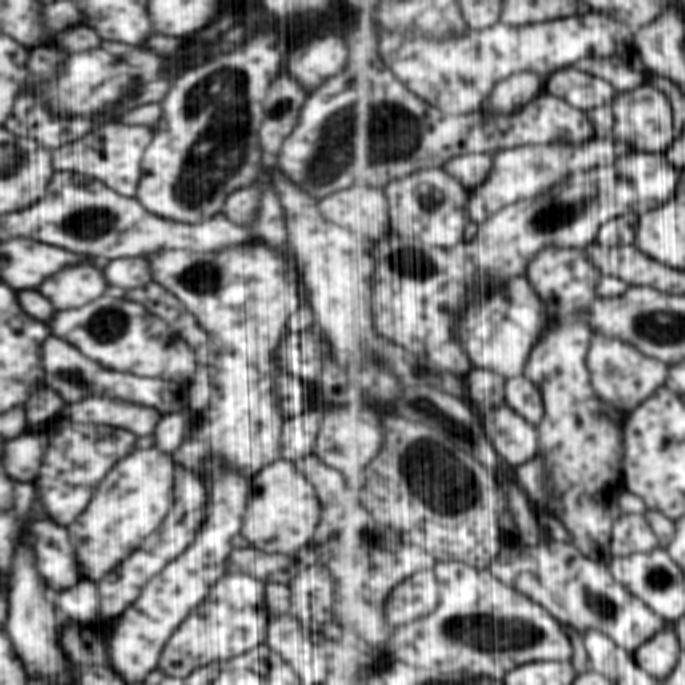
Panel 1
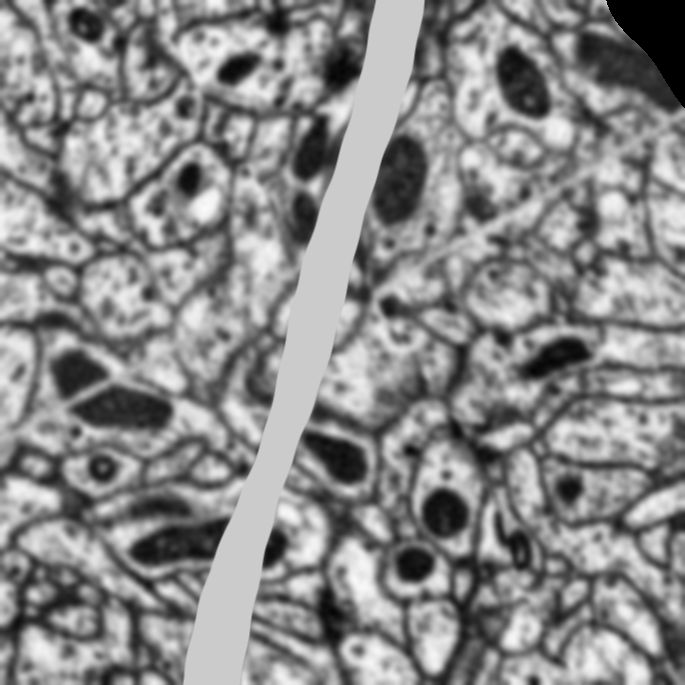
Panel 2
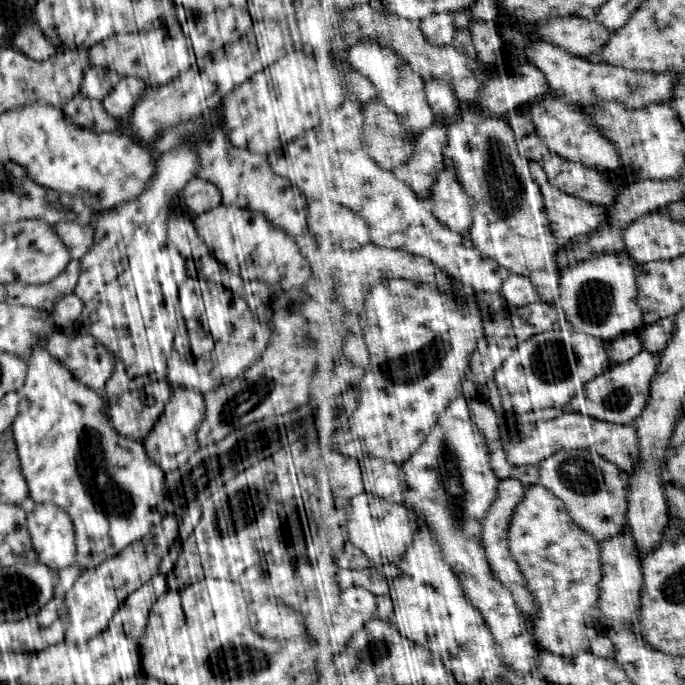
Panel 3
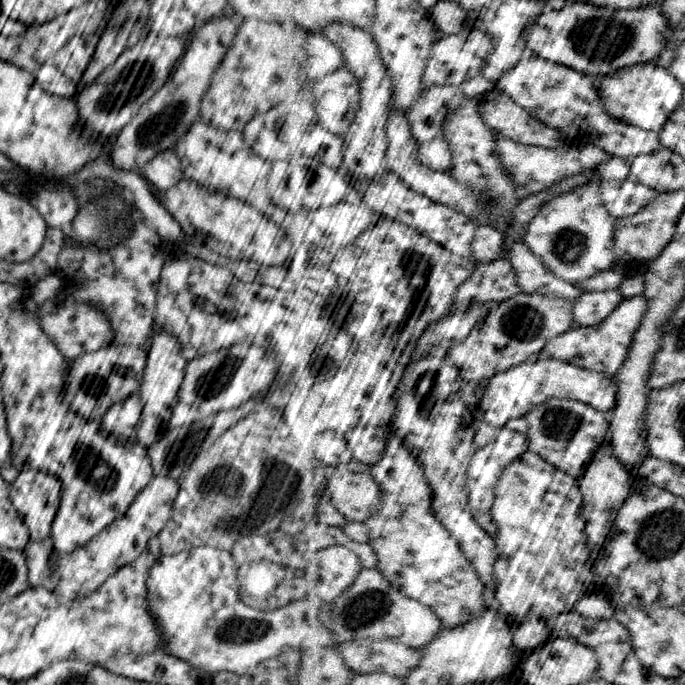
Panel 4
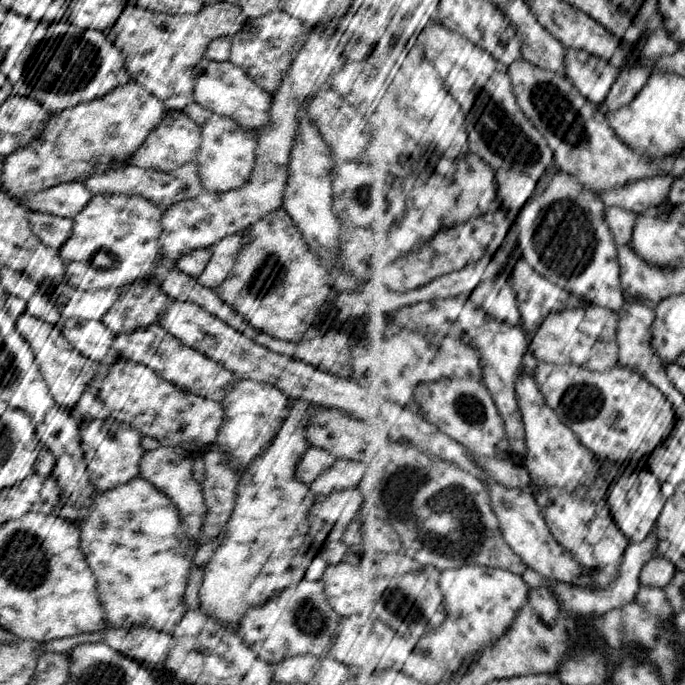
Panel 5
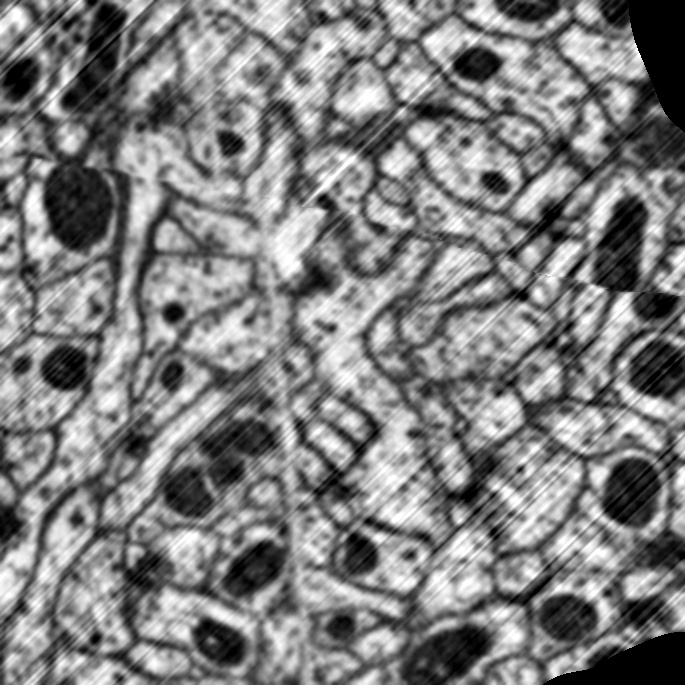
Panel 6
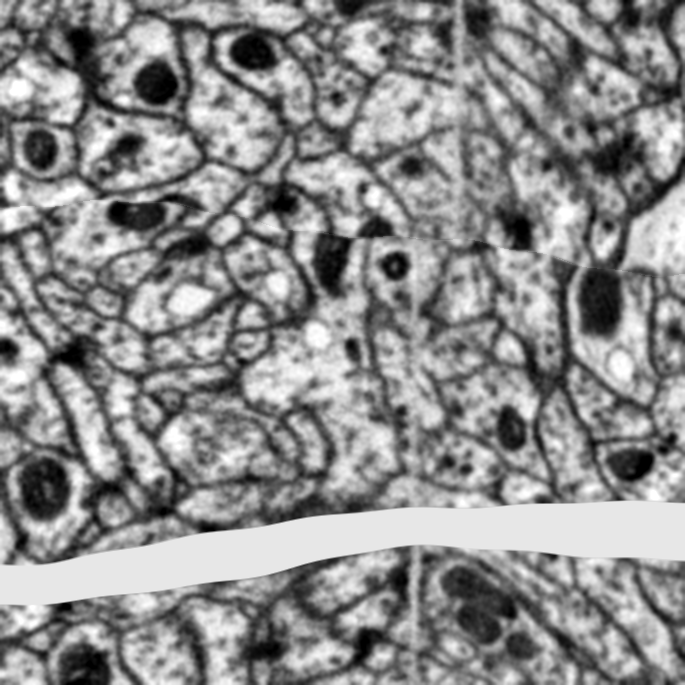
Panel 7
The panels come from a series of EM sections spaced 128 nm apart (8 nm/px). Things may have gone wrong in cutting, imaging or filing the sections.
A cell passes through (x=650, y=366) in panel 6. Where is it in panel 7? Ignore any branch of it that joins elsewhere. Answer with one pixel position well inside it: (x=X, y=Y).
(x=46, y=499)

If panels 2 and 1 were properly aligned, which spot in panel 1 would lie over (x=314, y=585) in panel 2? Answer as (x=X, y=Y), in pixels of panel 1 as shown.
(x=118, y=186)

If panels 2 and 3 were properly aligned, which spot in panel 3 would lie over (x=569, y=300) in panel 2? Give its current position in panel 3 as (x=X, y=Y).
(x=420, y=579)

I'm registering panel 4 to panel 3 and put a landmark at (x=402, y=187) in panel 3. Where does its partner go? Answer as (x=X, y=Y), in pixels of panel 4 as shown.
(x=371, y=149)

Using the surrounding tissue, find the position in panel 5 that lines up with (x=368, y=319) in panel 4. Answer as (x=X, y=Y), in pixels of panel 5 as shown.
(x=306, y=341)

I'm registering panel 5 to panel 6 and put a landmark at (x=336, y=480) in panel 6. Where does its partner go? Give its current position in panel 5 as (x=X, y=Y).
(x=323, y=528)

